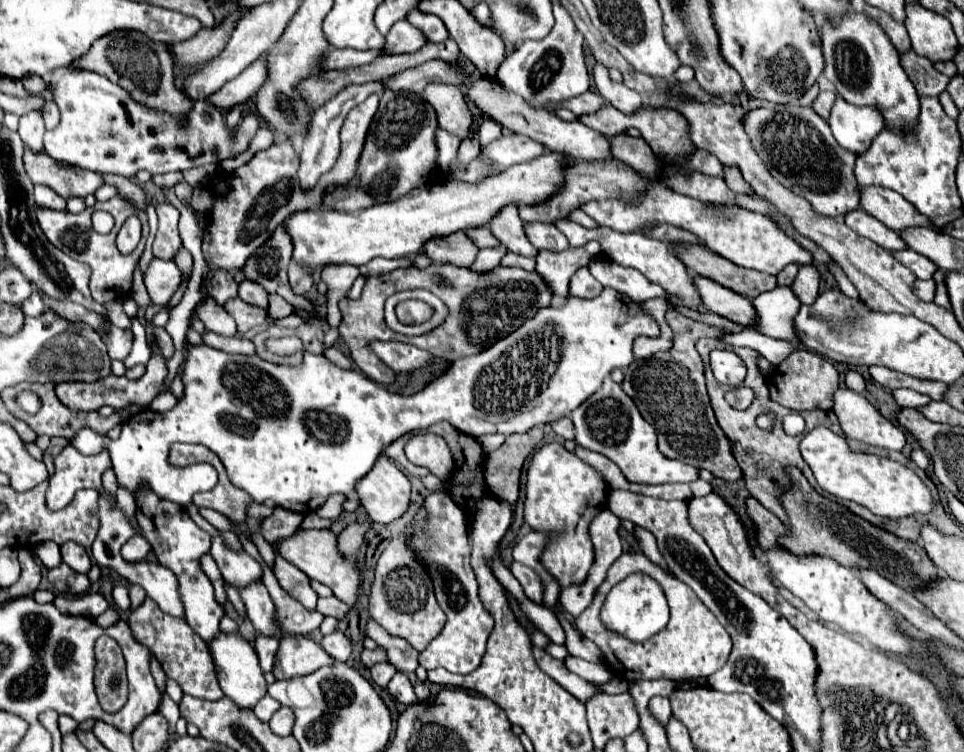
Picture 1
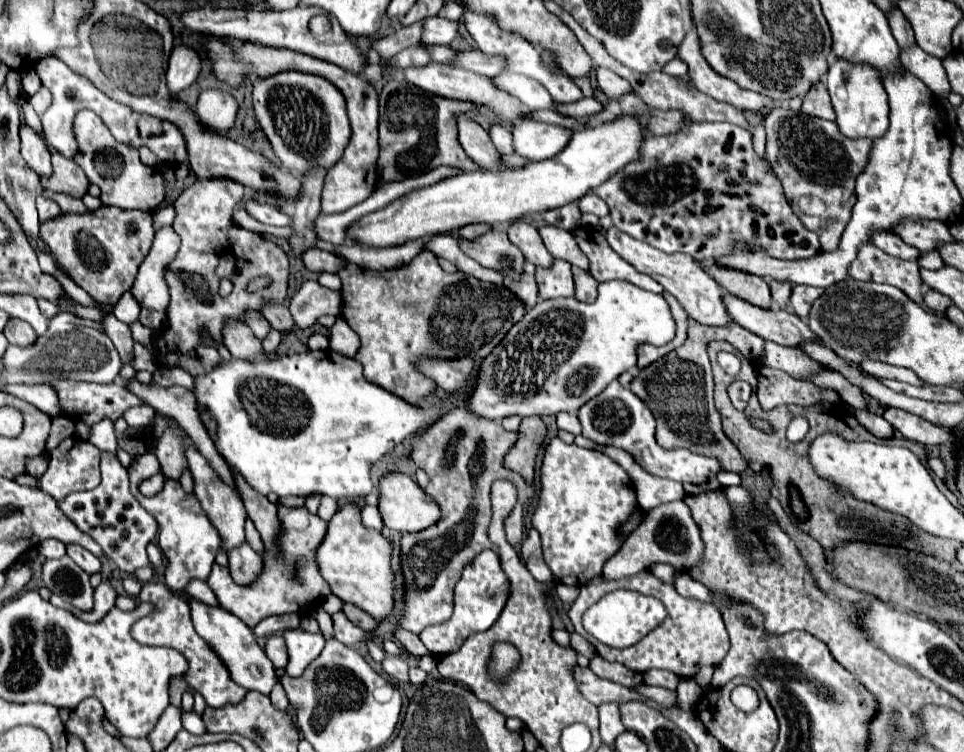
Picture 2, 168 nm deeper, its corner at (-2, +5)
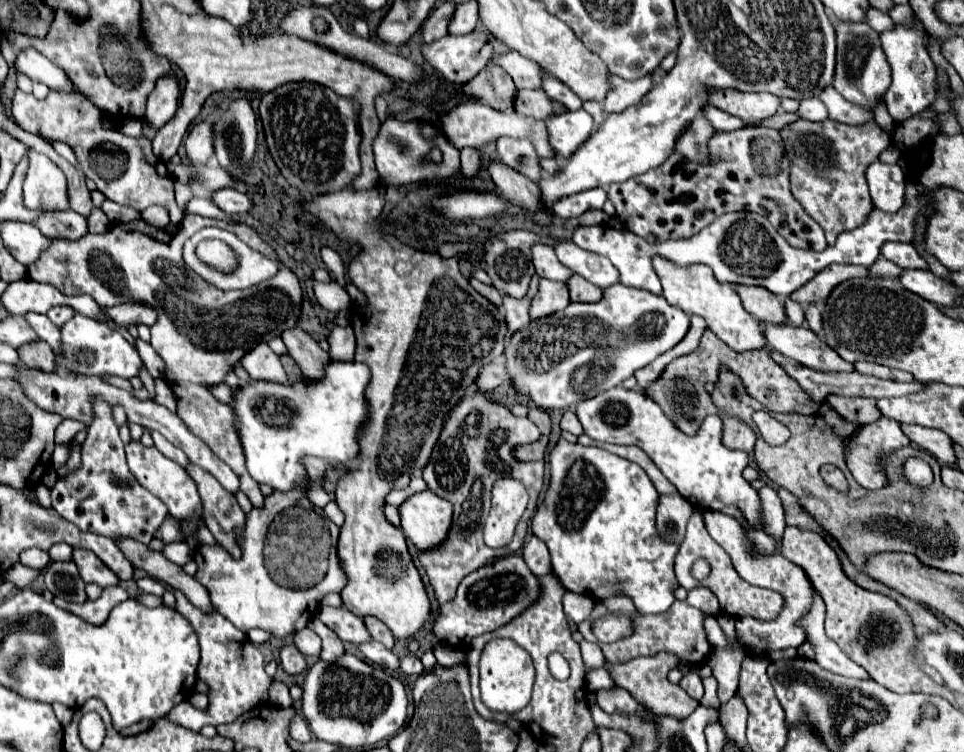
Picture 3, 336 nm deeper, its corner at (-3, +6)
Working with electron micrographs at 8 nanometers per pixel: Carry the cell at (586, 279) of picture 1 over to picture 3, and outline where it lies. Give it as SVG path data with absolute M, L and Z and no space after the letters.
M572 275L570 281L566 281L570 287L570 301L582 301L582 303L594 303L602 297L602 289L594 283L586 281L584 277Z

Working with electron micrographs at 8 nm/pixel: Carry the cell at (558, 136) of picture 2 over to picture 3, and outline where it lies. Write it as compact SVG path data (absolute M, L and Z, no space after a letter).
M572 111L546 121L548 141L558 159L568 159L592 133L594 119L584 111Z

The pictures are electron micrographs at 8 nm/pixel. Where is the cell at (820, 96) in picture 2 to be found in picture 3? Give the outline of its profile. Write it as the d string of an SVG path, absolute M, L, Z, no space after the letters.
M828 85L818 95L818 99L826 105L828 119L832 119L832 121L840 121L840 123L848 123L848 125L860 125L860 123L872 119L872 113L864 111L858 105L852 105L852 103L844 101L842 95L832 85Z

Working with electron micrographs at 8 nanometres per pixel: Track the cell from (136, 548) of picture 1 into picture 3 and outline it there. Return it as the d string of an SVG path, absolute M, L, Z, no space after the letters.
M180 541L180 543L168 543L168 545L164 545L162 555L164 555L168 561L172 561L172 563L176 563L176 565L180 565L180 567L192 559L190 547L188 547L186 543L182 543L182 541Z

